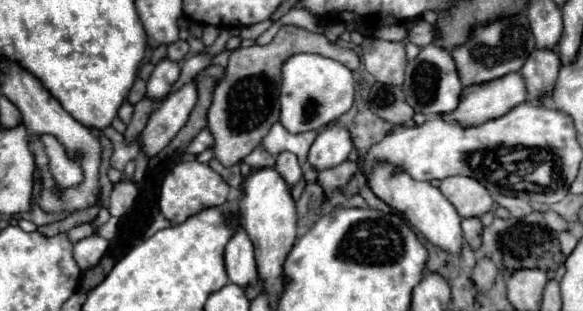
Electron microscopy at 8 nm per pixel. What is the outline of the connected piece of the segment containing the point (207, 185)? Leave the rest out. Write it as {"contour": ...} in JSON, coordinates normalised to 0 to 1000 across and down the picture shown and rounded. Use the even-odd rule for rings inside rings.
{"contour":[[[340,514],[309,521],[285,559],[285,572],[278,585],[274,682],[295,720],[312,720],[319,701],[326,701],[326,695],[333,695],[333,688],[340,688],[340,682],[346,682],[353,669],[381,662],[388,650],[391,624],[395,624],[395,598],[357,527],[346,527]]]}

